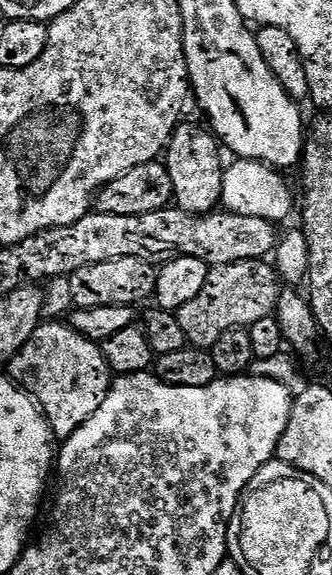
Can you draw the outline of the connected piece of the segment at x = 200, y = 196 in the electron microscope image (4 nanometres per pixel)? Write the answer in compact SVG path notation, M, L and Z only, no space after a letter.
M182 121L174 129L162 161L168 171L172 199L178 209L201 216L219 206L224 163L220 161L218 149L217 138L207 128Z

